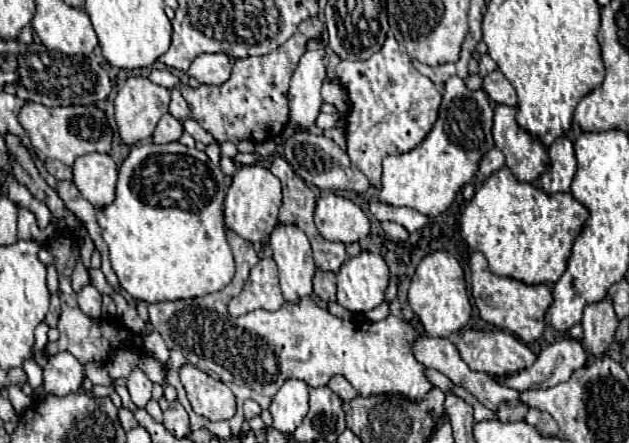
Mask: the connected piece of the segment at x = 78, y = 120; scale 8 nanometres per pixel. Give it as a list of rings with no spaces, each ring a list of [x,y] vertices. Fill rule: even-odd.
[[[26,102],[20,110],[20,124],[28,132],[38,158],[46,164],[48,172],[56,180],[72,180],[72,164],[78,156],[90,152],[108,154],[112,150],[112,128],[106,120],[104,110],[90,106],[66,106],[66,108],[46,108],[44,104]]]

